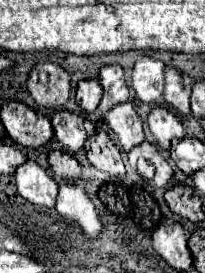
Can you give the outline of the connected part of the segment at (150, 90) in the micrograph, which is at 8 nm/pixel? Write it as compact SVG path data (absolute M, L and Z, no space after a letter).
M141 57L133 67L133 89L139 101L143 103L157 103L163 95L163 61Z

